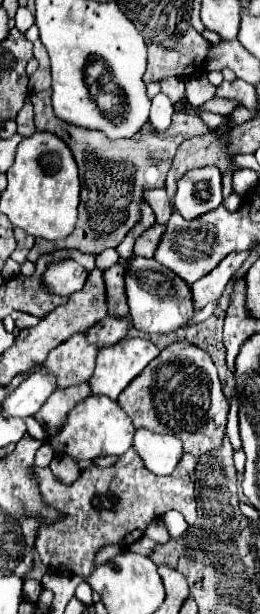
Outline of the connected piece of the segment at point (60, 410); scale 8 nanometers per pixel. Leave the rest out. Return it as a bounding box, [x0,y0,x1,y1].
[35,383,91,431]

